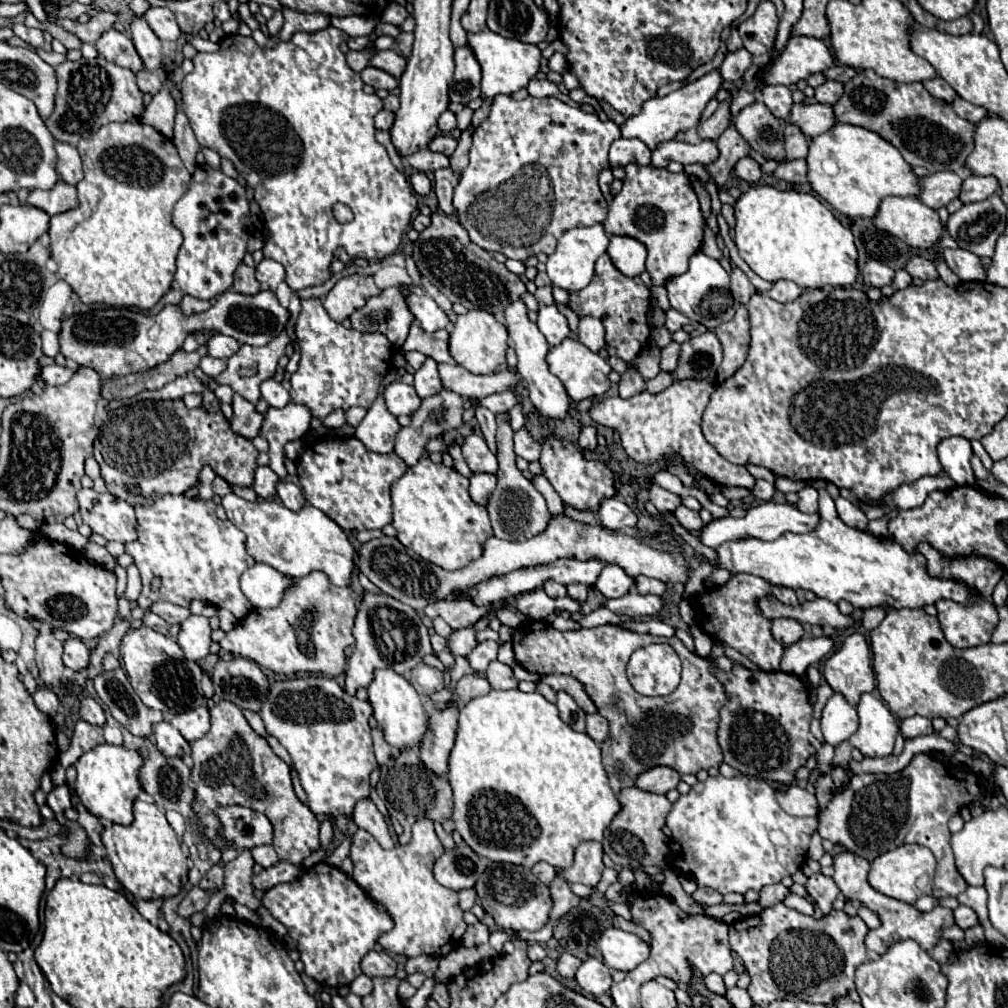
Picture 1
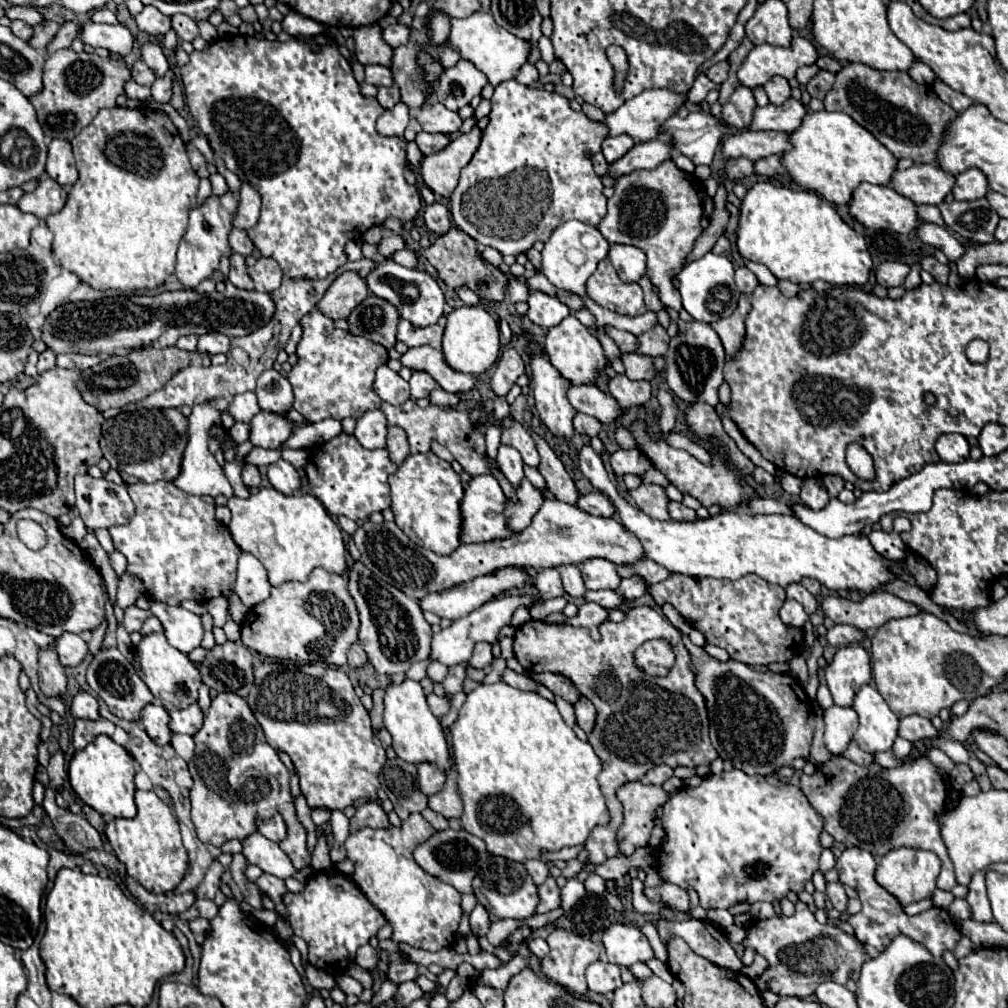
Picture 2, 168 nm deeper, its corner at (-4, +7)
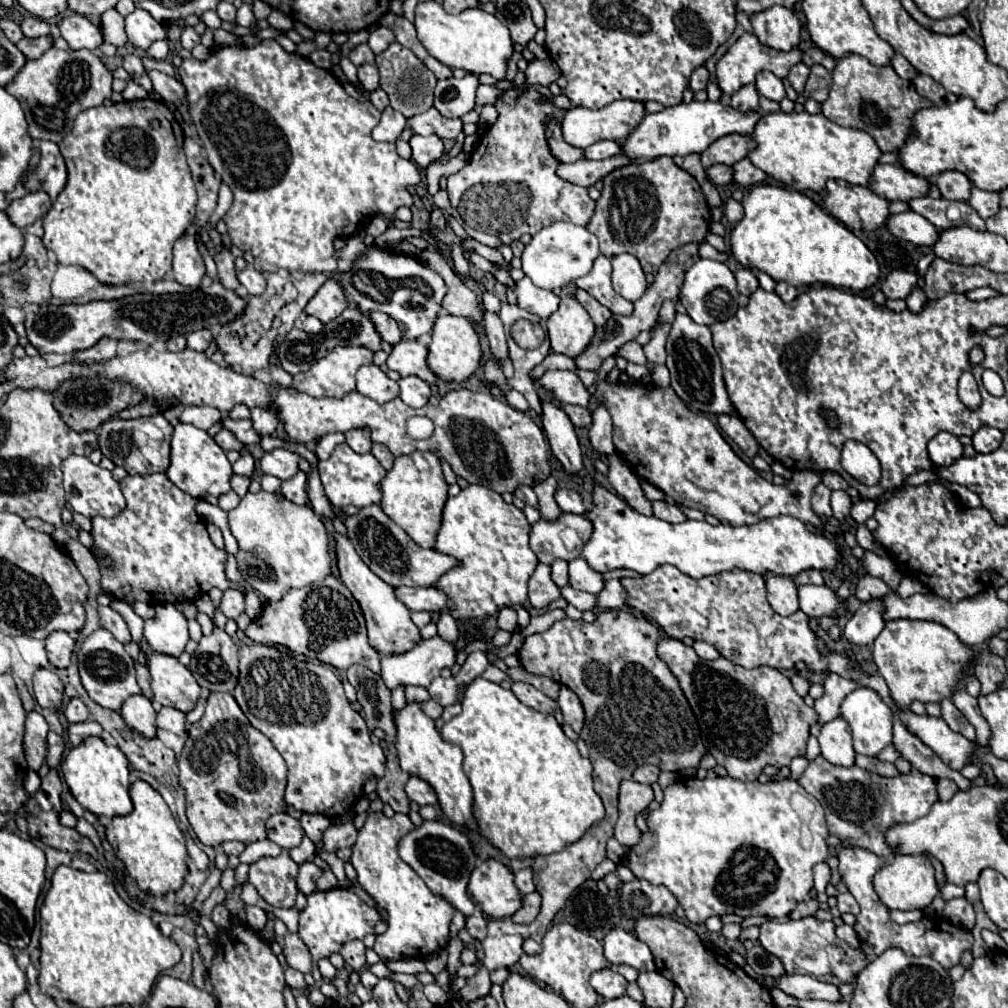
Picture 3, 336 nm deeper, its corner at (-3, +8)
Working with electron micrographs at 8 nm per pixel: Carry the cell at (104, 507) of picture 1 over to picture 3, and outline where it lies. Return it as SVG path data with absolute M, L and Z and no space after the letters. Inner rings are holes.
M69 455L63 463L61 463L61 471L63 471L63 489L65 489L65 497L67 503L71 505L73 511L85 515L85 517L113 517L117 513L121 513L125 509L125 497L119 489L119 483L113 479L111 471L103 469L101 465L91 463L87 457L83 455Z

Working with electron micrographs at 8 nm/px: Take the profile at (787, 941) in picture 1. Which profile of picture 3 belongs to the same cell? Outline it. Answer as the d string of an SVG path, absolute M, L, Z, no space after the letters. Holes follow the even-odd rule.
M805 917L799 921L769 919L761 925L759 943L765 947L765 951L781 959L781 963L785 965L785 973L811 975L823 983L839 987L843 983L853 983L853 975L857 975L867 965L867 959L861 951L851 949L845 941L837 939L831 927L833 927L831 923L819 921L815 917Z

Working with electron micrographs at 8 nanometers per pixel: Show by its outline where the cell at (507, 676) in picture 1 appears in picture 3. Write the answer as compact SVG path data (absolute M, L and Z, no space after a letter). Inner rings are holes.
M513 681L513 687L511 691L517 695L517 699L521 703L525 703L527 707L535 709L535 711L541 711L545 715L555 715L555 709L557 709L557 703L553 699L549 699L547 695L543 695L539 689L535 689L533 685L527 685L527 683L519 683L519 681Z

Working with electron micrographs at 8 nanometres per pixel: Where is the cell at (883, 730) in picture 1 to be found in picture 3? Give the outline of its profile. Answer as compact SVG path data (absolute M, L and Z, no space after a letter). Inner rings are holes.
M857 687L853 693L845 697L841 703L841 717L849 723L853 731L853 749L859 755L879 755L881 749L891 745L891 727L893 727L893 711L881 701L881 697L867 687Z

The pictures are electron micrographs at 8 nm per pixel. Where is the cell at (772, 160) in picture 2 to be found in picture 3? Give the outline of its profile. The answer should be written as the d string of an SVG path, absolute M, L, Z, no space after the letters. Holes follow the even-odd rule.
M741 159L733 165L733 181L739 185L739 187L751 187L751 185L759 185L767 179L767 175L753 167L749 159Z

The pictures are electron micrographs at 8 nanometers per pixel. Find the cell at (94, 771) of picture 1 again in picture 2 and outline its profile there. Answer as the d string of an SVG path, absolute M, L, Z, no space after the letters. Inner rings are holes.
M98 736L84 750L76 752L74 758L70 760L68 776L70 776L72 790L82 798L82 802L94 808L96 812L100 812L102 816L112 816L112 818L134 818L136 816L134 760L128 754L128 750L116 744L110 736Z

